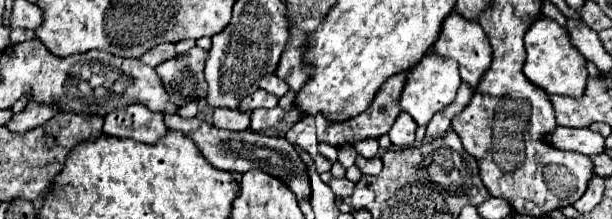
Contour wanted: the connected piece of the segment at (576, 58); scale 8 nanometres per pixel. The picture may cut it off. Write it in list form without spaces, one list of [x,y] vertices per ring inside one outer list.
[[[540,16],[536,18],[530,28],[528,34],[524,34],[524,46],[526,46],[526,62],[524,62],[524,76],[540,86],[542,90],[546,90],[548,96],[572,96],[572,98],[580,98],[584,94],[586,88],[586,60],[584,56],[570,44],[568,34],[562,26],[558,26],[552,18]]]

